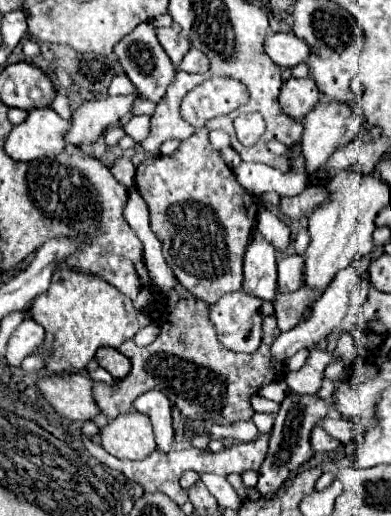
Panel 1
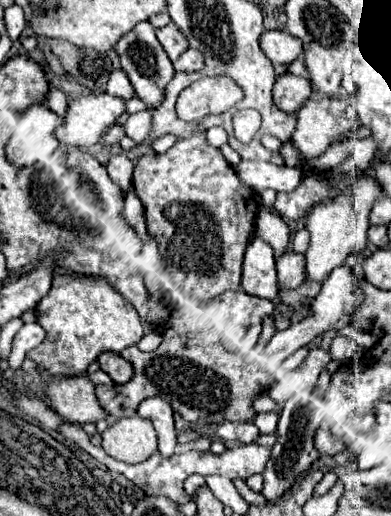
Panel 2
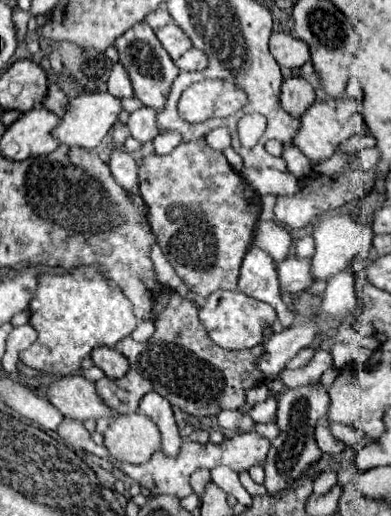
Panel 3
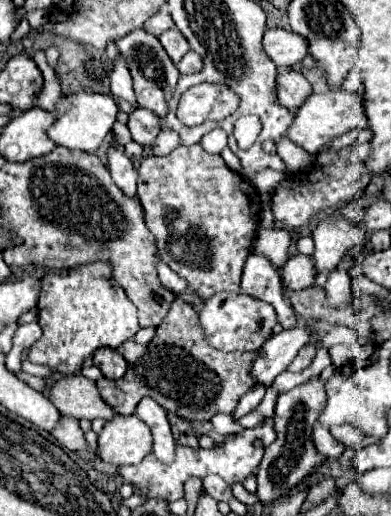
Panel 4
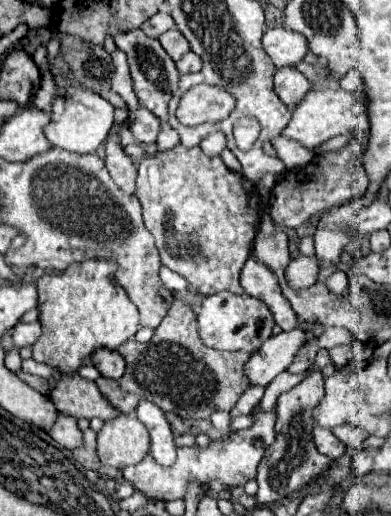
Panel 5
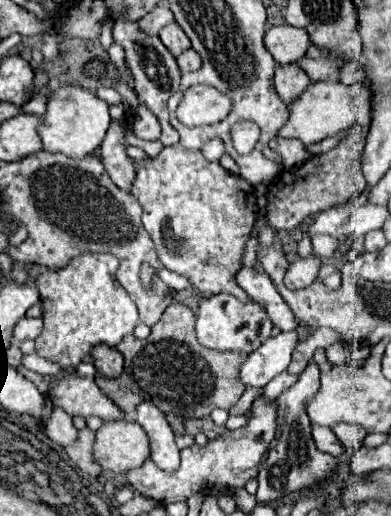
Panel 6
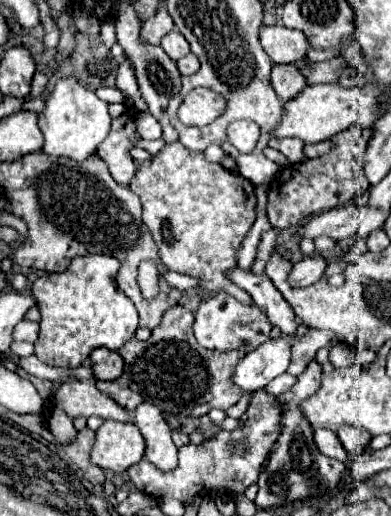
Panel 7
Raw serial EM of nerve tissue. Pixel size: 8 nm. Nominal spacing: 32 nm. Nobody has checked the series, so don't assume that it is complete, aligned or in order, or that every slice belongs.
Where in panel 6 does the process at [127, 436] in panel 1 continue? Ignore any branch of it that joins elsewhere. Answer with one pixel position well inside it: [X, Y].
[120, 446]

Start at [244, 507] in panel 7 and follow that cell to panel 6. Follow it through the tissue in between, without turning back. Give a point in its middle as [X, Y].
[245, 502]

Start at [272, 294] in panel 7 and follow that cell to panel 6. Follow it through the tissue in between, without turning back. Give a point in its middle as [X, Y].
[258, 284]

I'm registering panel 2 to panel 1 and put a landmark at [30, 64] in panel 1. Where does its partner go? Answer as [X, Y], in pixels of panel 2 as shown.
[29, 61]

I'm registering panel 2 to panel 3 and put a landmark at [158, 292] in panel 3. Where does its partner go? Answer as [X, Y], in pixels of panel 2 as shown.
[166, 301]

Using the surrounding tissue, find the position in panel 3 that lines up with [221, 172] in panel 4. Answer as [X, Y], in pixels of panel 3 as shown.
[222, 171]

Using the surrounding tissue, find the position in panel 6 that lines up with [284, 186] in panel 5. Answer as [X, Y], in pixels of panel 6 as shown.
[282, 187]

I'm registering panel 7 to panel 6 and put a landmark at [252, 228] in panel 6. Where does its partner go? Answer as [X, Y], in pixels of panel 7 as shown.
[254, 226]

